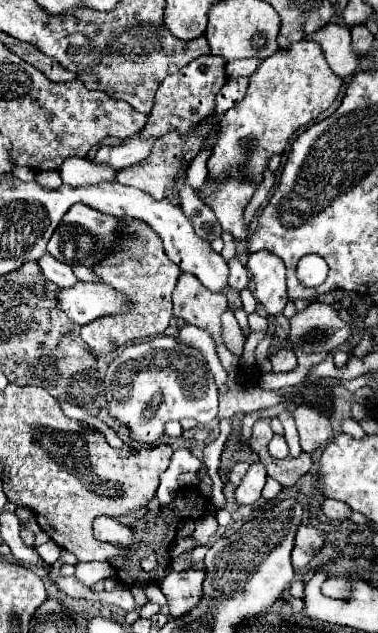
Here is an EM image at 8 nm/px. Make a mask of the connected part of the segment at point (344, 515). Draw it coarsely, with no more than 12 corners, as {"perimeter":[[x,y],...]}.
{"perimeter":[[326,499],[324,515],[330,519],[348,519],[346,503]]}

